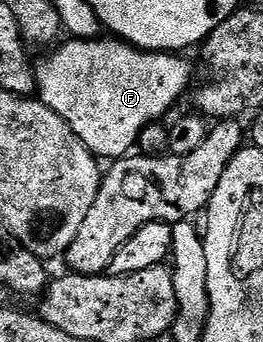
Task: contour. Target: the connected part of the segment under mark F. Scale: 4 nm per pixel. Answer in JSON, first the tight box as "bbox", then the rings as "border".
{"bbox":[35,35,192,159],"border":[[[101,35],[95,40],[66,41],[65,45],[57,44],[51,50],[53,53],[41,65],[39,62],[35,66],[38,97],[46,107],[50,107],[50,111],[54,111],[54,115],[62,115],[74,135],[82,139],[82,143],[97,159],[129,156],[137,148],[141,131],[148,125],[159,122],[160,116],[170,112],[172,104],[184,92],[189,92],[192,65],[184,58],[187,56],[179,52],[151,53],[148,49],[137,49],[135,45],[129,45],[112,35]]]}

